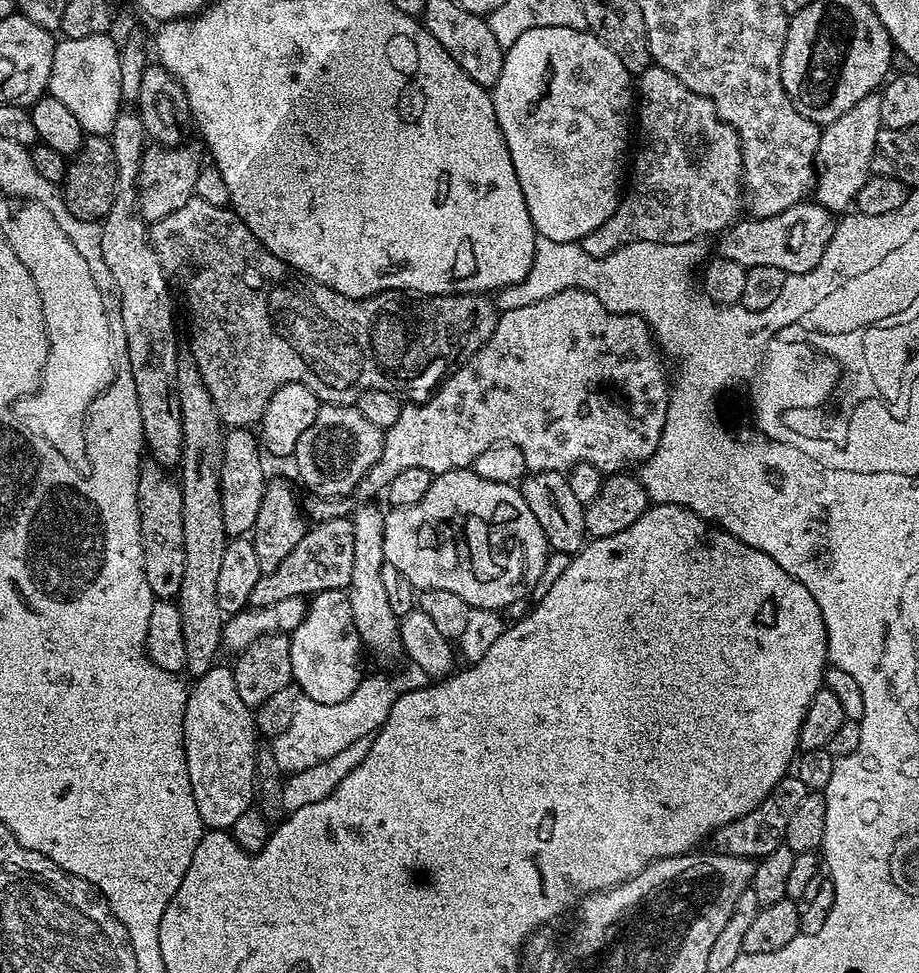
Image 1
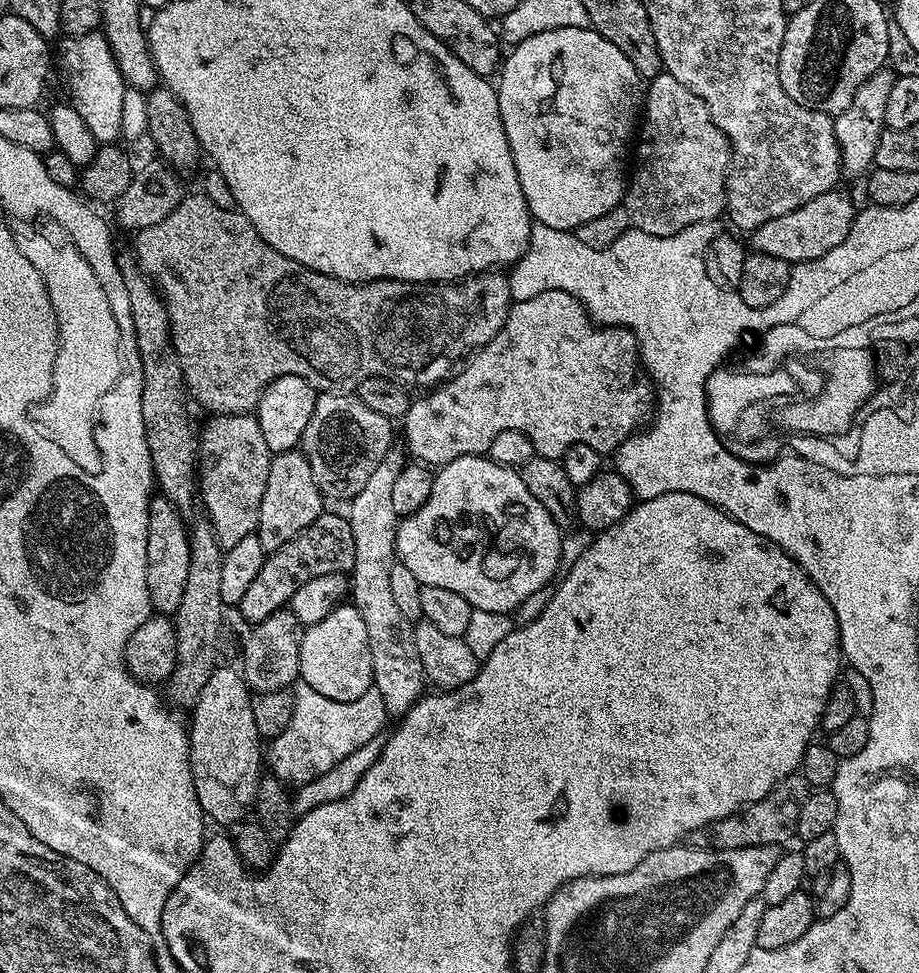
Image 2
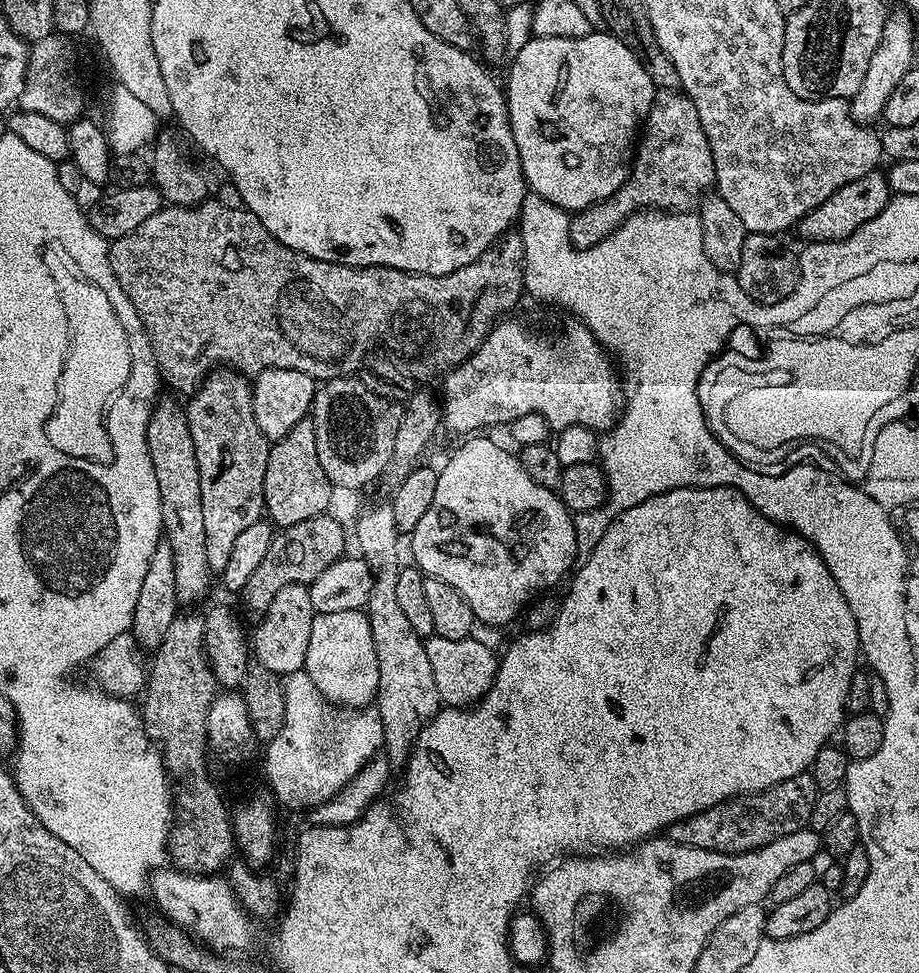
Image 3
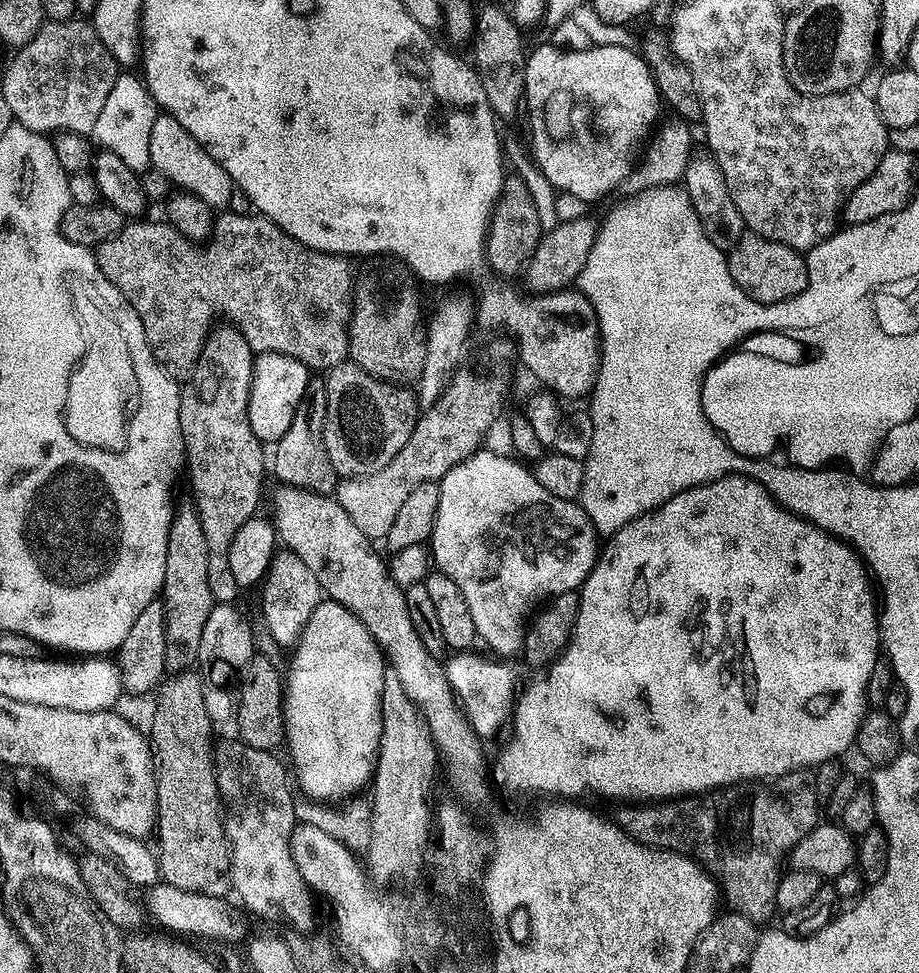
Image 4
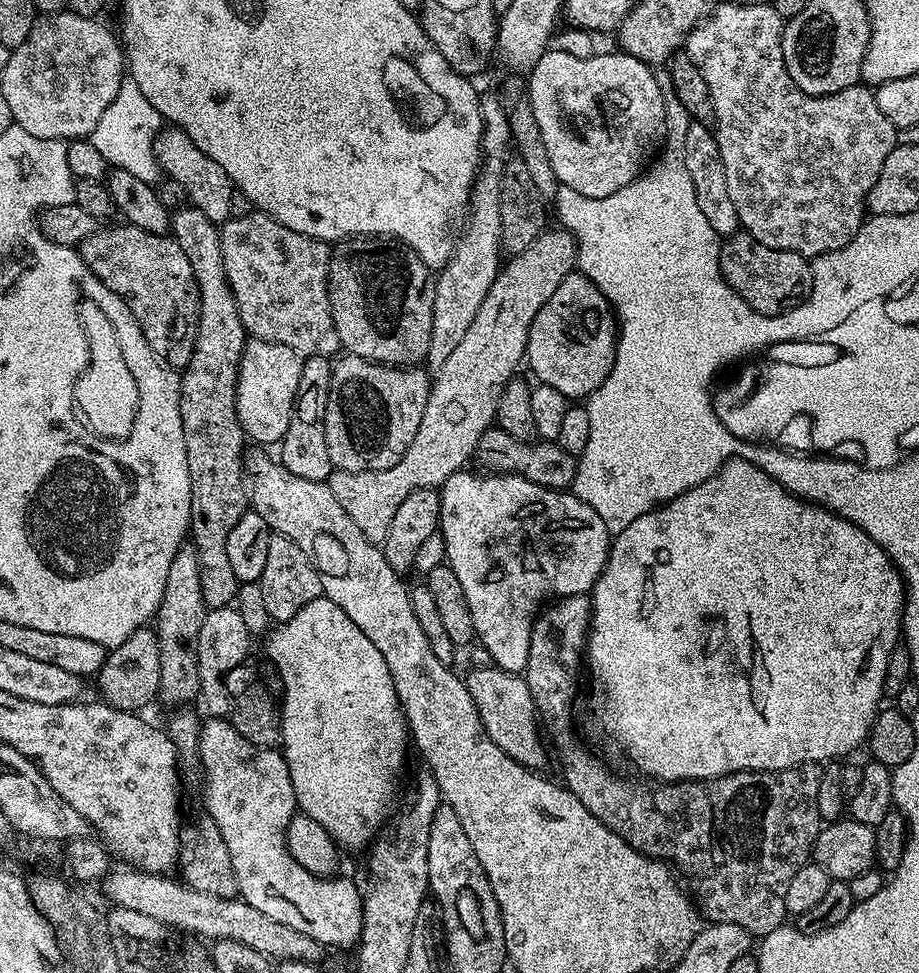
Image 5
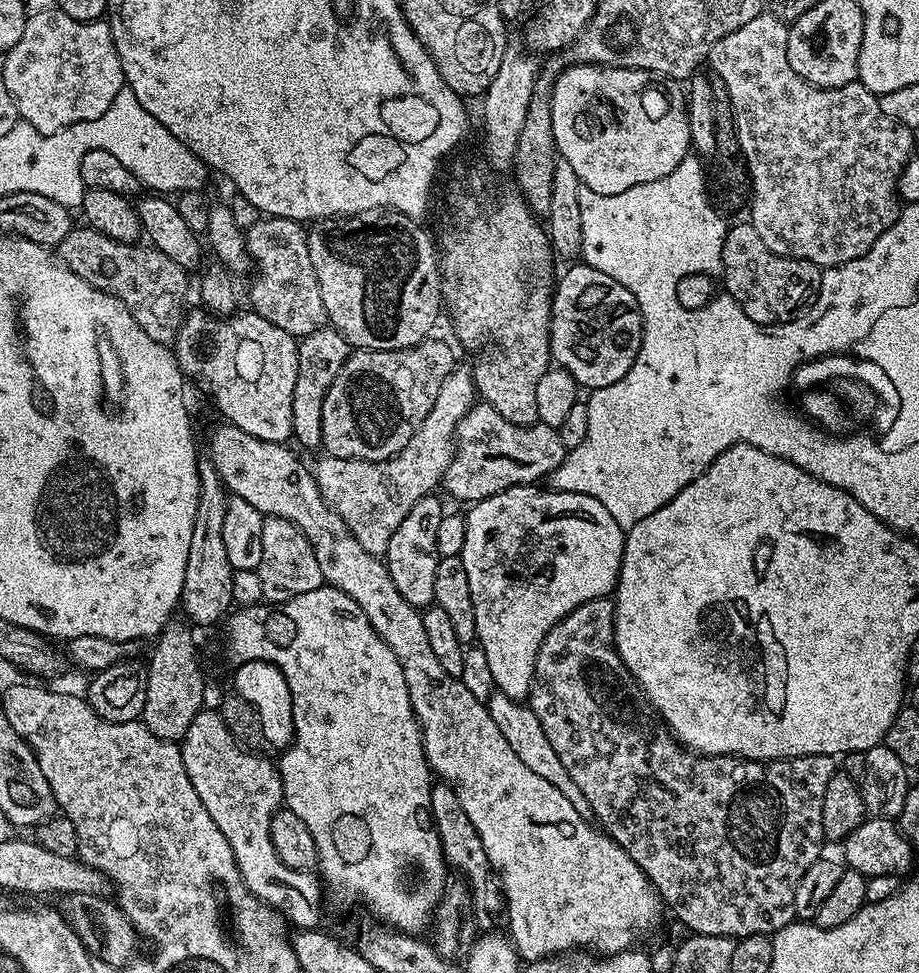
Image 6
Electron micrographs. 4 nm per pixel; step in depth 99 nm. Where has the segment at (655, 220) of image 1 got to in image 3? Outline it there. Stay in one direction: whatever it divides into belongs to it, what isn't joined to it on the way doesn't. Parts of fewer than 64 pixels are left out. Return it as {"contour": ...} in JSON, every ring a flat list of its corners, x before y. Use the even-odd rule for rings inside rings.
{"contour":[[660,90,657,91,652,108,648,111,648,118,642,125,642,135,638,140,638,147,634,152,634,163,632,166,632,173,628,176,628,181,623,184,614,194,610,194,610,198,600,200,594,206,584,208,582,211,575,213,571,217,572,221,567,221,566,227,568,230,568,237,572,239,572,247,574,248,593,248,598,246,607,236,614,234,614,230,618,230,618,226,622,226,622,222,629,220,635,212,642,212,645,210,659,210,662,212,691,212,699,209,701,200,704,199,706,193,716,183,716,171,714,170,714,158,710,154,710,142,706,138,706,134,702,130,702,122,698,122,698,110,694,110,694,102,680,90]]}

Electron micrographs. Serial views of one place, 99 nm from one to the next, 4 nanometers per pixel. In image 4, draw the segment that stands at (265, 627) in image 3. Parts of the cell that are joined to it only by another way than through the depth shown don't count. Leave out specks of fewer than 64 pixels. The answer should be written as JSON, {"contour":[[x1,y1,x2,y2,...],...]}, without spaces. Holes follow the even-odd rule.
{"contour":[[291,554,282,556,272,564,262,581,260,608,264,611,264,624,273,642,291,649,300,643,306,622,310,622,310,614,314,614,321,602,322,589,318,578,314,578,314,570,310,570,302,558]]}

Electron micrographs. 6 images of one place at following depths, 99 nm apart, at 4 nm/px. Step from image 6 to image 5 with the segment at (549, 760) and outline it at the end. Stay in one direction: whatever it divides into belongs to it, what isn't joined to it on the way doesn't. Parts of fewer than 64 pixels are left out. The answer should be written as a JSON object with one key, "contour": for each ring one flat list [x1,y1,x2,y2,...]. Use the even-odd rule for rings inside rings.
{"contour":[[495,666,487,667,476,668,466,676,470,698,474,698,474,706,478,706,478,718,482,718,486,734,507,756,517,760,524,768,543,769,540,767,547,762,548,752,540,741,541,725,538,723,536,703,528,689,528,681,523,675,504,672]]}

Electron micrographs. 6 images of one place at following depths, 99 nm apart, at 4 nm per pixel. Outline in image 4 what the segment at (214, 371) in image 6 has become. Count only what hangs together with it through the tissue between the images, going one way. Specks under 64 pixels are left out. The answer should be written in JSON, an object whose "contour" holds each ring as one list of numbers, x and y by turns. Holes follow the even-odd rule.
{"contour":[[261,352,255,357,252,365,252,389,248,403,250,430,265,446,275,445,276,441,286,434,290,421,294,418,294,410,298,410,298,402,308,389,310,369,302,362,277,352]]}

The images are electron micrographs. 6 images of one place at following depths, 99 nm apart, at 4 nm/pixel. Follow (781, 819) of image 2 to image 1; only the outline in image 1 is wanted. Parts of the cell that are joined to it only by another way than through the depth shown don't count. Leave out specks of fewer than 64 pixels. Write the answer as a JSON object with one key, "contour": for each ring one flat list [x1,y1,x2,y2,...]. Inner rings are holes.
{"contour":[[794,774,782,777,774,786,774,790,770,790,770,794,765,800,758,806,754,806,754,810,742,814,742,818,734,818,734,822,720,825,712,833,710,837,711,851,723,856,737,856,755,861,761,856,778,850,784,844,786,826,790,823,794,809,801,804,802,798,806,798,809,790]]}

